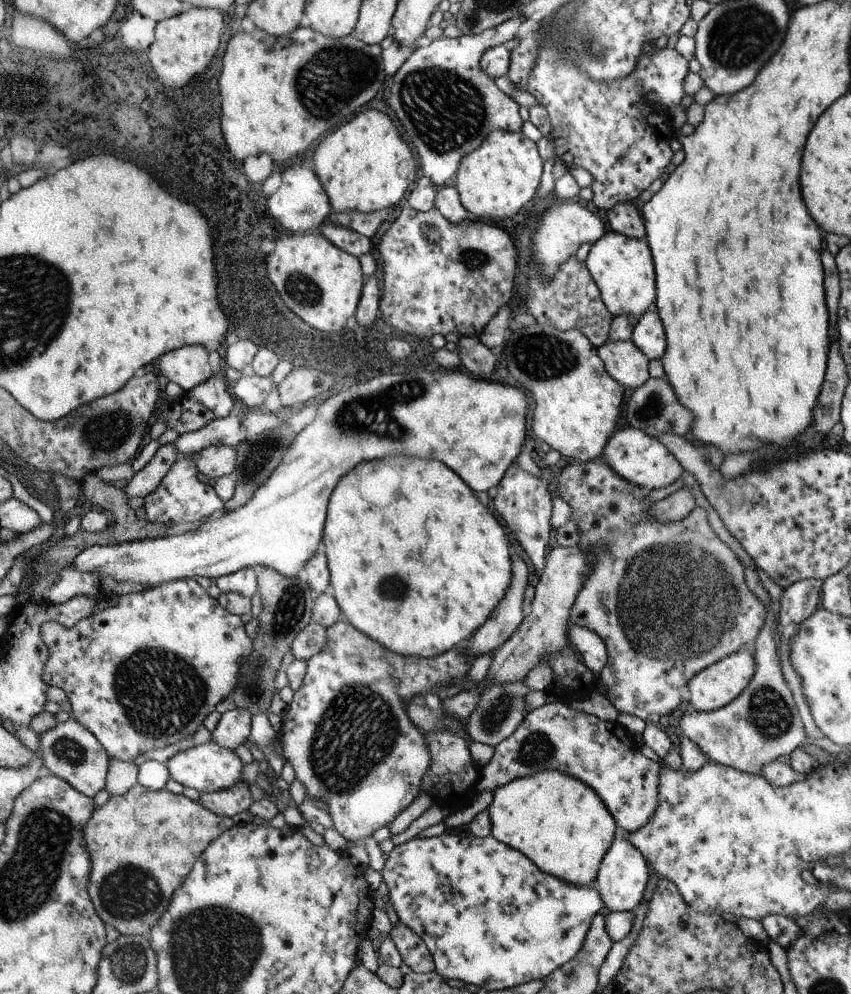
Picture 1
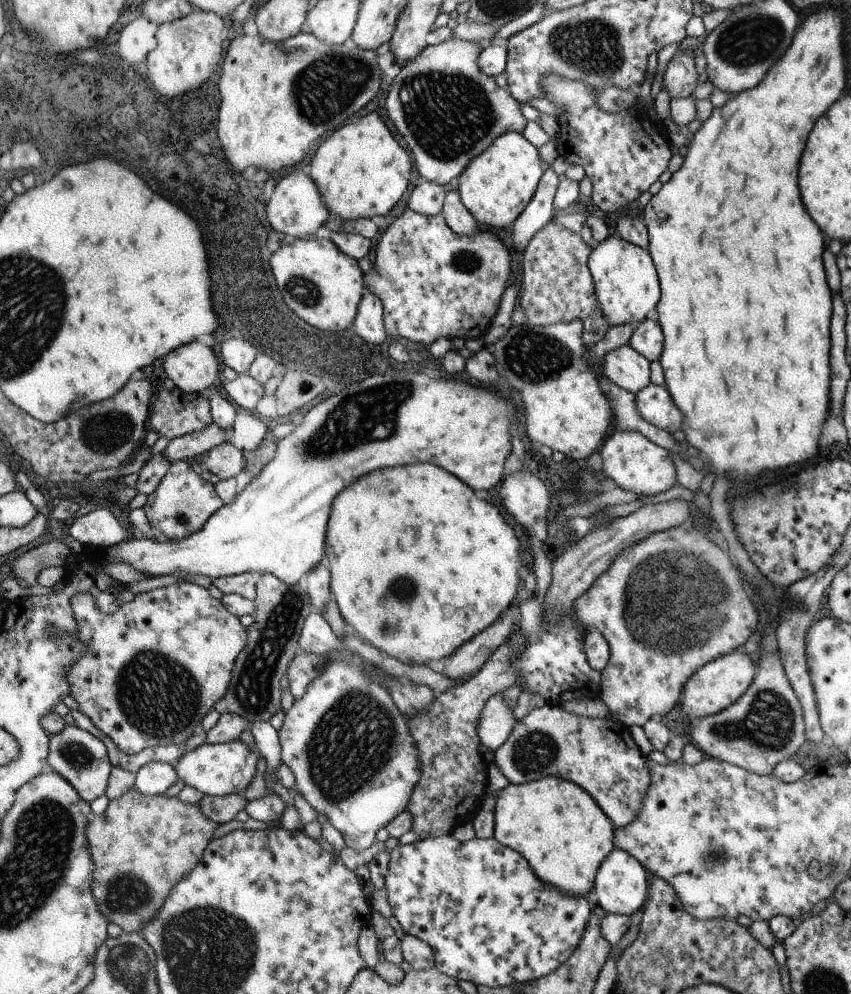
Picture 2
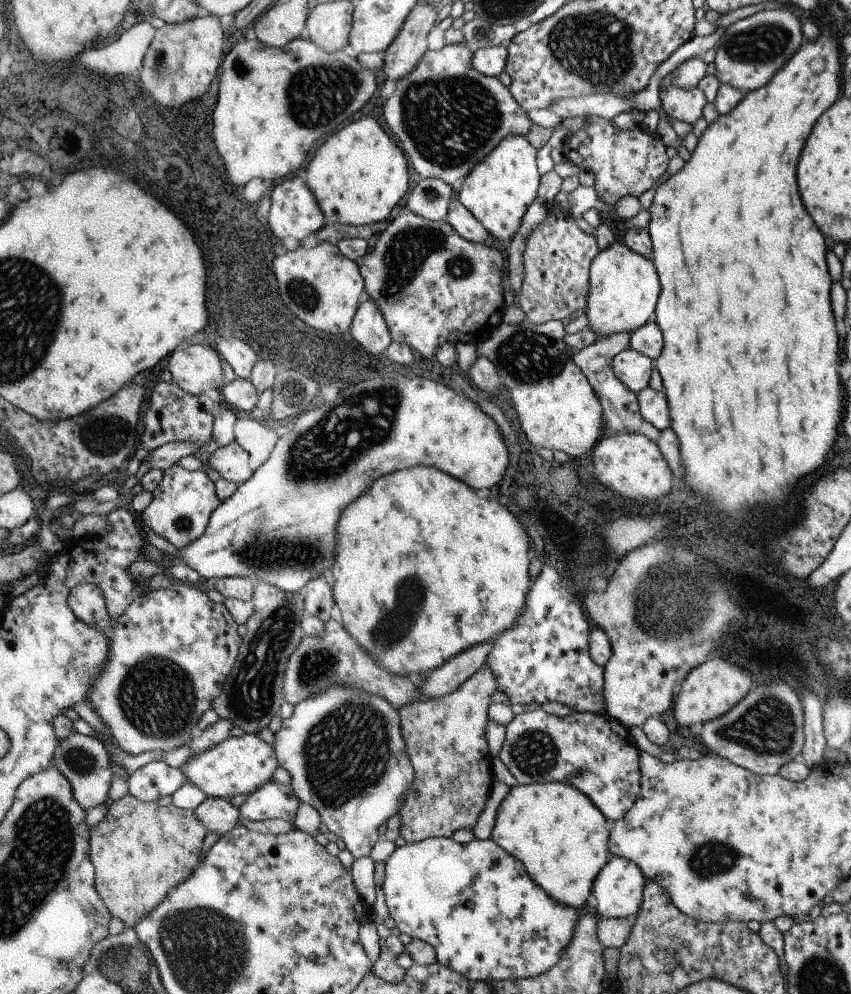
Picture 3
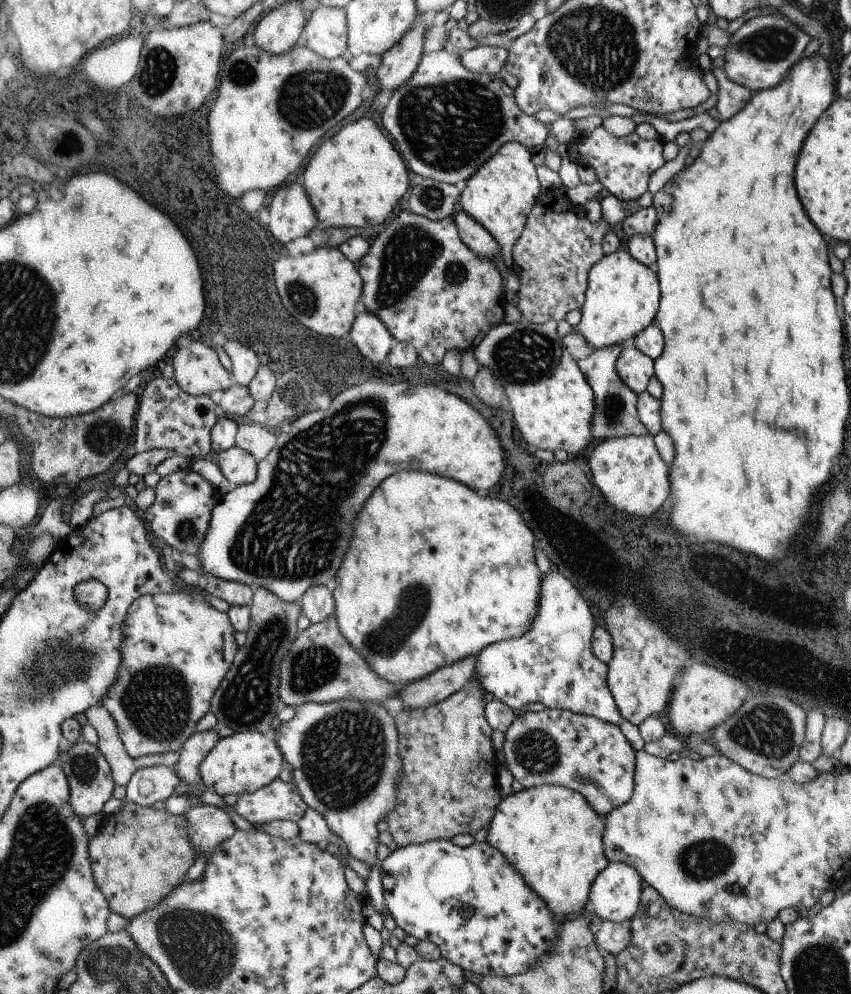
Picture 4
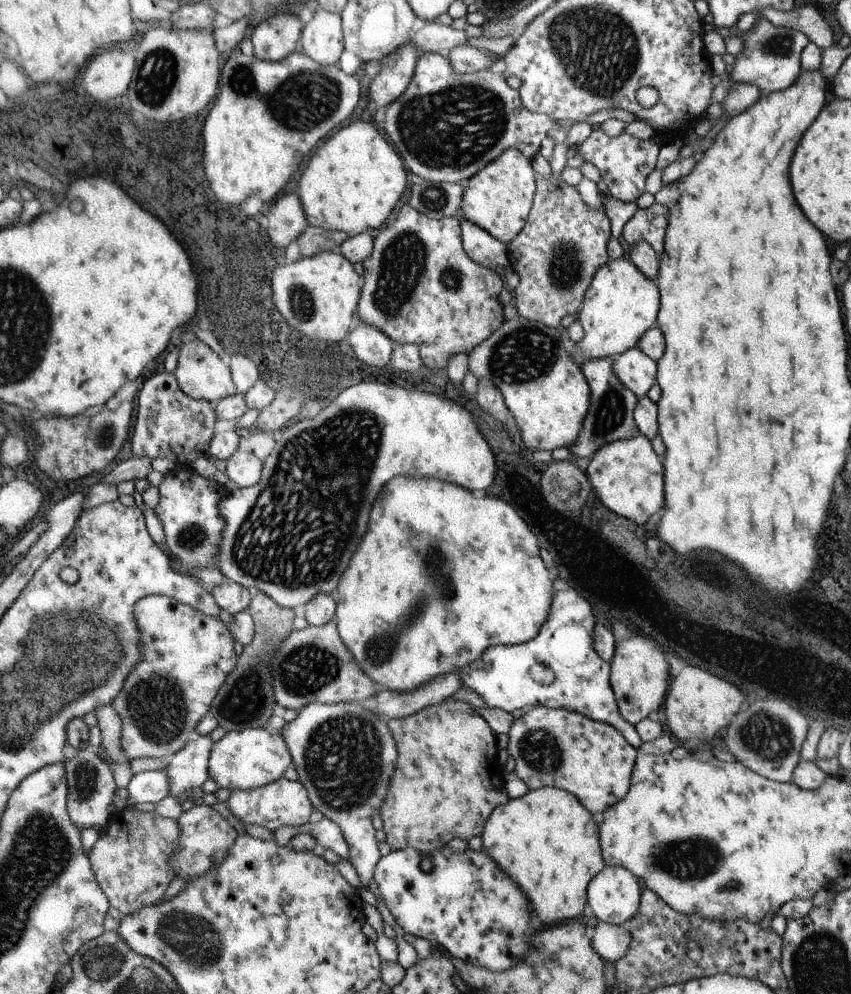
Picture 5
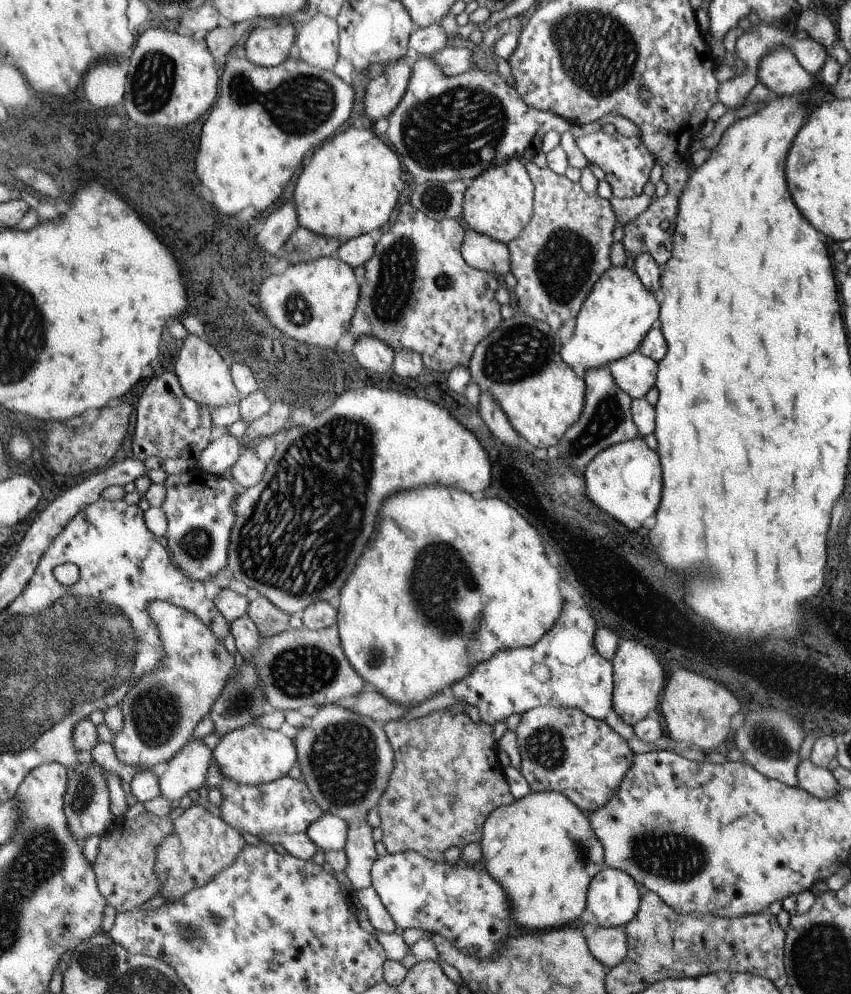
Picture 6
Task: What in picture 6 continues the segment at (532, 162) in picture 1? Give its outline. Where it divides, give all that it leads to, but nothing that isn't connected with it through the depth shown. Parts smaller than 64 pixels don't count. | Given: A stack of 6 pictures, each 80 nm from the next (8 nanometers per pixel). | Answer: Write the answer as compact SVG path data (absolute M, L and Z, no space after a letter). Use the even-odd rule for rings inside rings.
M518 158L502 166L492 166L468 186L463 200L462 219L469 229L490 240L508 244L523 233L534 214L535 187L524 163Z

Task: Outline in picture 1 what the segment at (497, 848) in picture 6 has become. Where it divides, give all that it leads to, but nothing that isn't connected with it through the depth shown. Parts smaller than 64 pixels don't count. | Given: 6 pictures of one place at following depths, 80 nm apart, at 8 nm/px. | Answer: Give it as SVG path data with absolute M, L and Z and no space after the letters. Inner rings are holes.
M542 770L532 776L516 778L515 781L500 786L494 791L489 810L491 836L526 855L546 874L552 874L562 882L574 886L594 885L599 875L599 867L610 852L616 834L615 818L612 818L611 812L604 806L599 794L596 794L592 787L580 782L580 779L572 778L558 770Z

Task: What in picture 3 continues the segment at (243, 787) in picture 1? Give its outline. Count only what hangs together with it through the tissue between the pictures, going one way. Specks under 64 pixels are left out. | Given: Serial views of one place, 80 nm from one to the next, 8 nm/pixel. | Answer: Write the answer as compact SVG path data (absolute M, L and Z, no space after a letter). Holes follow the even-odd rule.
M208 797L194 810L194 814L204 824L207 833L216 833L220 837L240 824L239 808L224 798Z

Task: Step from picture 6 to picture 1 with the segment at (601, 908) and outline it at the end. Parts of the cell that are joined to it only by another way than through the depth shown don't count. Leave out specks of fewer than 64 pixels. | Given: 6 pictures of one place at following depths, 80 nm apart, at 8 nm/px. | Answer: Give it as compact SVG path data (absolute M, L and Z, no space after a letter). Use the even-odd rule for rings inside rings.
M616 838L615 845L611 846L610 852L603 859L599 867L599 875L595 879L594 886L599 890L604 899L604 906L612 912L632 911L642 903L642 896L648 884L650 872L648 872L648 861L640 854L636 846L632 846L626 838Z

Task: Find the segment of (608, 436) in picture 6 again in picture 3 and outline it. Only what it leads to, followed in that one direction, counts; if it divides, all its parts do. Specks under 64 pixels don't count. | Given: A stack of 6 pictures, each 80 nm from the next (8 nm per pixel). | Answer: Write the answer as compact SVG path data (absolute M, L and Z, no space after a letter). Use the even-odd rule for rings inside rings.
M620 332L620 334L612 334L594 342L588 347L582 348L578 354L574 355L576 366L587 376L588 382L594 388L598 395L602 408L604 410L604 422L606 422L606 430L609 435L616 434L640 434L650 438L652 441L660 438L661 431L650 425L642 418L639 410L637 394L629 390L614 374L612 370L612 360L624 352L624 350L631 349L629 341L631 334L628 332Z

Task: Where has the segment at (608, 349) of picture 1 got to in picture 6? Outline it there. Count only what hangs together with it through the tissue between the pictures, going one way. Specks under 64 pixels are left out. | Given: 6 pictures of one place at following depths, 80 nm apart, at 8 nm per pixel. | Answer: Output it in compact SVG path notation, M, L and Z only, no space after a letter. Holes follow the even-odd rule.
M639 350L608 366L616 386L632 399L647 397L658 381L659 364Z

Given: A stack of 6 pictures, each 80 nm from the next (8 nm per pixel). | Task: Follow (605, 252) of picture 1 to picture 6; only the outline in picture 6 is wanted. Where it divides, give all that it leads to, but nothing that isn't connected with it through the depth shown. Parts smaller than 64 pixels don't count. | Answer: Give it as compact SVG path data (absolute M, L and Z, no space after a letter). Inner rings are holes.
M613 265L604 273L595 288L588 294L587 301L576 318L575 330L566 344L563 344L564 362L584 376L596 368L604 368L628 357L639 350L643 339L652 330L652 324L659 319L661 304L647 287L644 287L635 270L626 266Z

